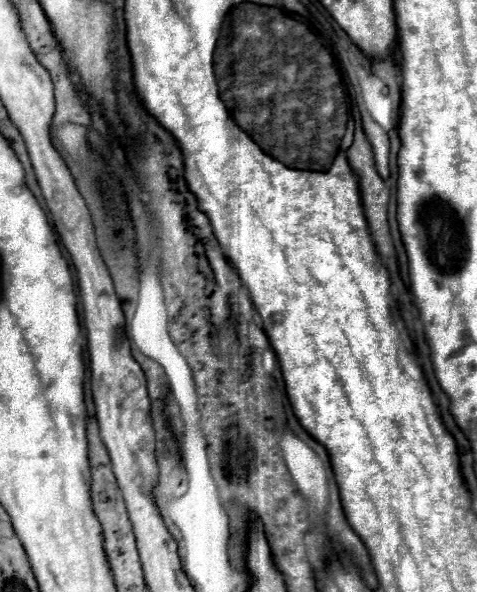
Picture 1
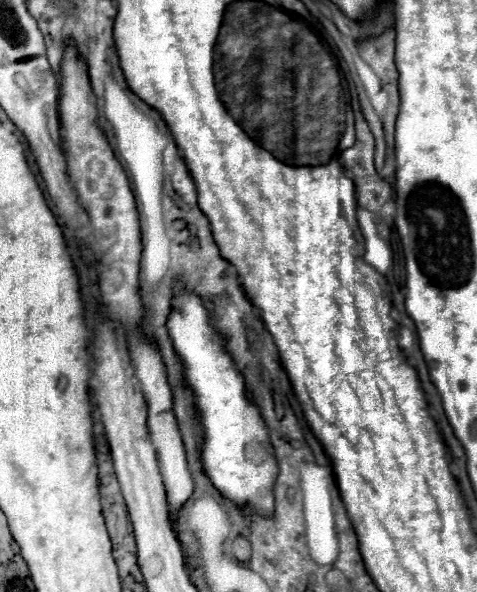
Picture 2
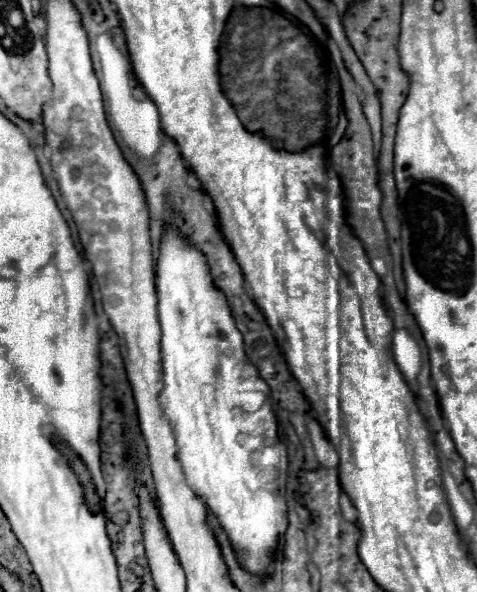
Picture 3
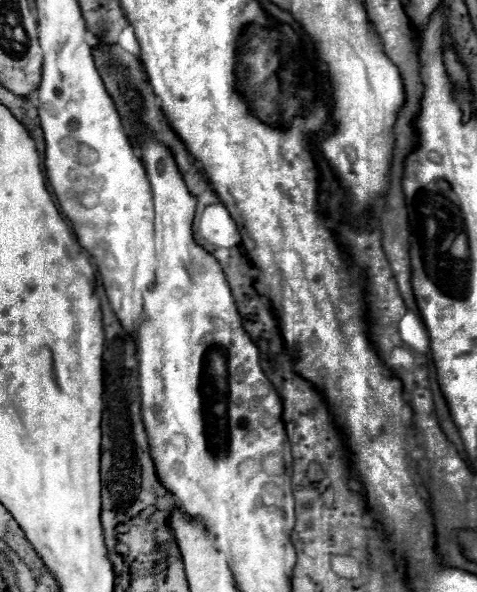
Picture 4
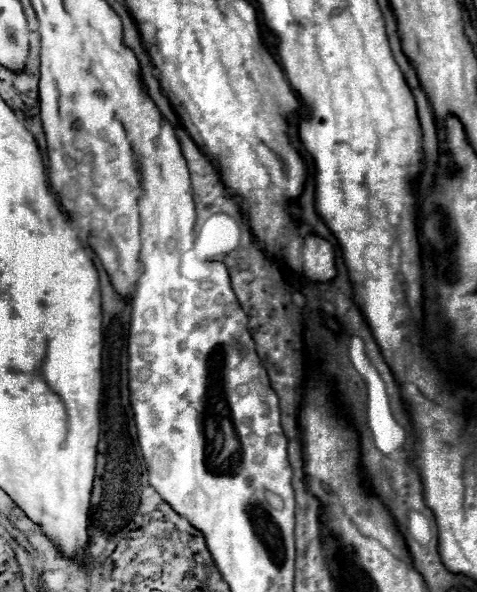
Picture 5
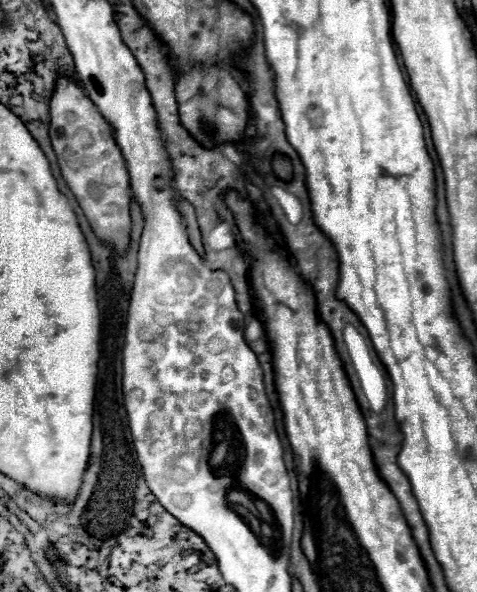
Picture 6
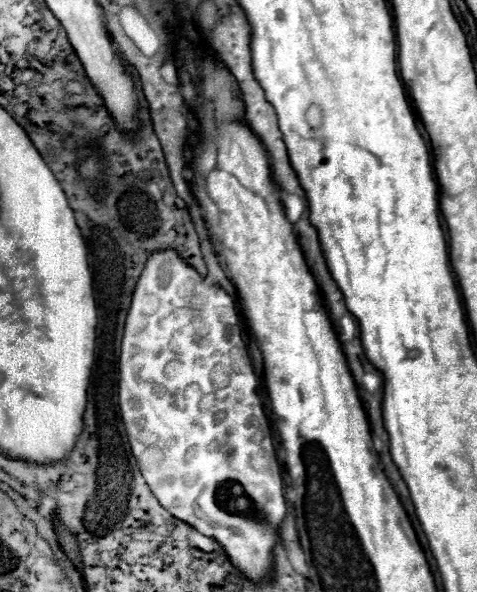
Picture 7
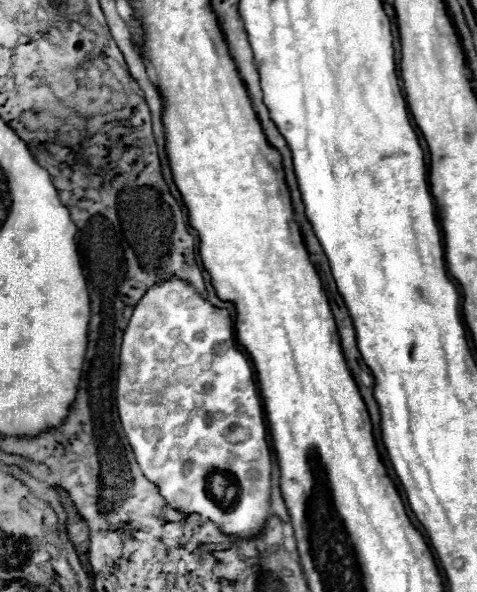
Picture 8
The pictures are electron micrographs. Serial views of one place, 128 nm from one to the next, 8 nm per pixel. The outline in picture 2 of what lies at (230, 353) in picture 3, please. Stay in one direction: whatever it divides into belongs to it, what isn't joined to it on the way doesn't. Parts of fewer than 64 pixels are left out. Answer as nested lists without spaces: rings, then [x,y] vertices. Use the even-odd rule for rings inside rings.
[[[176,290],[168,332],[176,352],[186,364],[184,380],[194,392],[194,406],[204,430],[200,460],[214,488],[236,506],[254,504],[266,514],[274,510],[274,480],[278,474],[268,428],[260,418],[260,410],[244,396],[244,378],[234,368],[232,358],[224,352],[220,336],[212,330],[208,314],[198,296]]]

